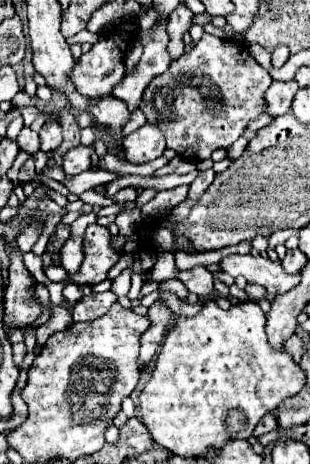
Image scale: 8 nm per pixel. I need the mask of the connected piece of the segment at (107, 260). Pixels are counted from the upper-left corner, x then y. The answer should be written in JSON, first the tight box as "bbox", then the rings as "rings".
{"bbox":[64,224,119,286],"rings":[[[89,224],[83,234],[83,262],[76,274],[68,273],[64,282],[93,286],[107,278],[109,268],[119,260],[119,254],[109,246],[109,230],[99,224]]]}

